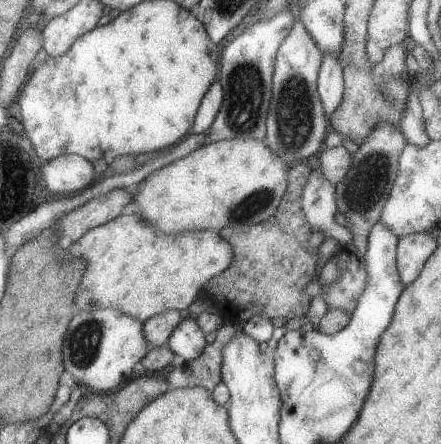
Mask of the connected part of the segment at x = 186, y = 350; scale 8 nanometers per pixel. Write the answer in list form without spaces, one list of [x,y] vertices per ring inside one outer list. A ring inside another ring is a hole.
[[[185,318],[174,326],[166,345],[172,352],[182,356],[184,361],[189,361],[196,358],[206,346],[204,336],[194,319]]]

